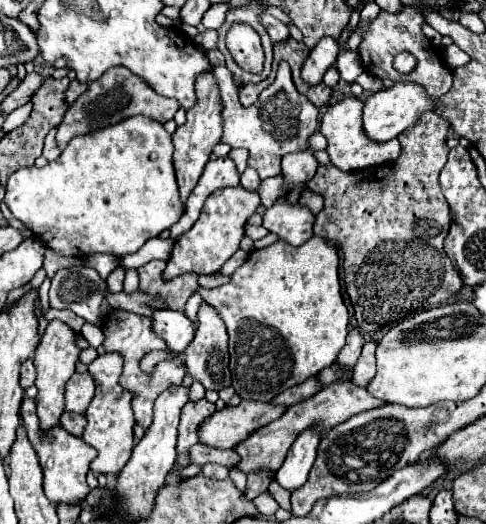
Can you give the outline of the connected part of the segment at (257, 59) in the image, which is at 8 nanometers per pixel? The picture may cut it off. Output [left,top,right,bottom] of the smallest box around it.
[226,23,264,73]

